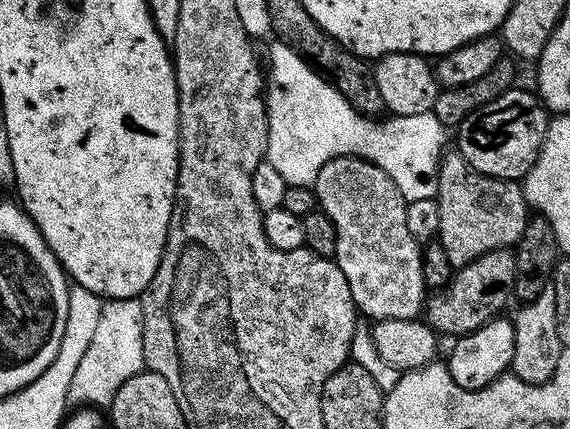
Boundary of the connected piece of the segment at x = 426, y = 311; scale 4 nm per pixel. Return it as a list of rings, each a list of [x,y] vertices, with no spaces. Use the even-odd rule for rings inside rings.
[[[509,249],[492,251],[467,265],[456,268],[453,278],[444,287],[434,290],[428,296],[423,308],[424,322],[441,337],[469,335],[504,312],[501,310],[513,295],[513,282],[516,276],[517,256]]]

